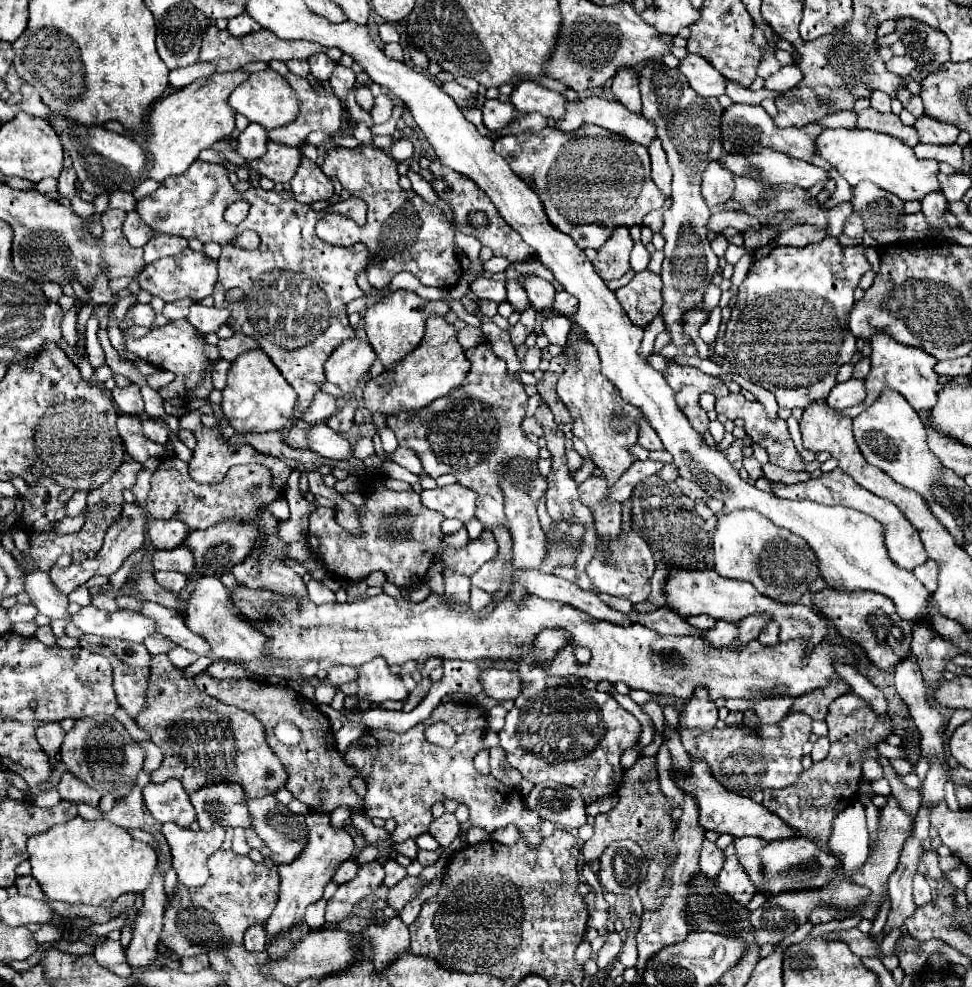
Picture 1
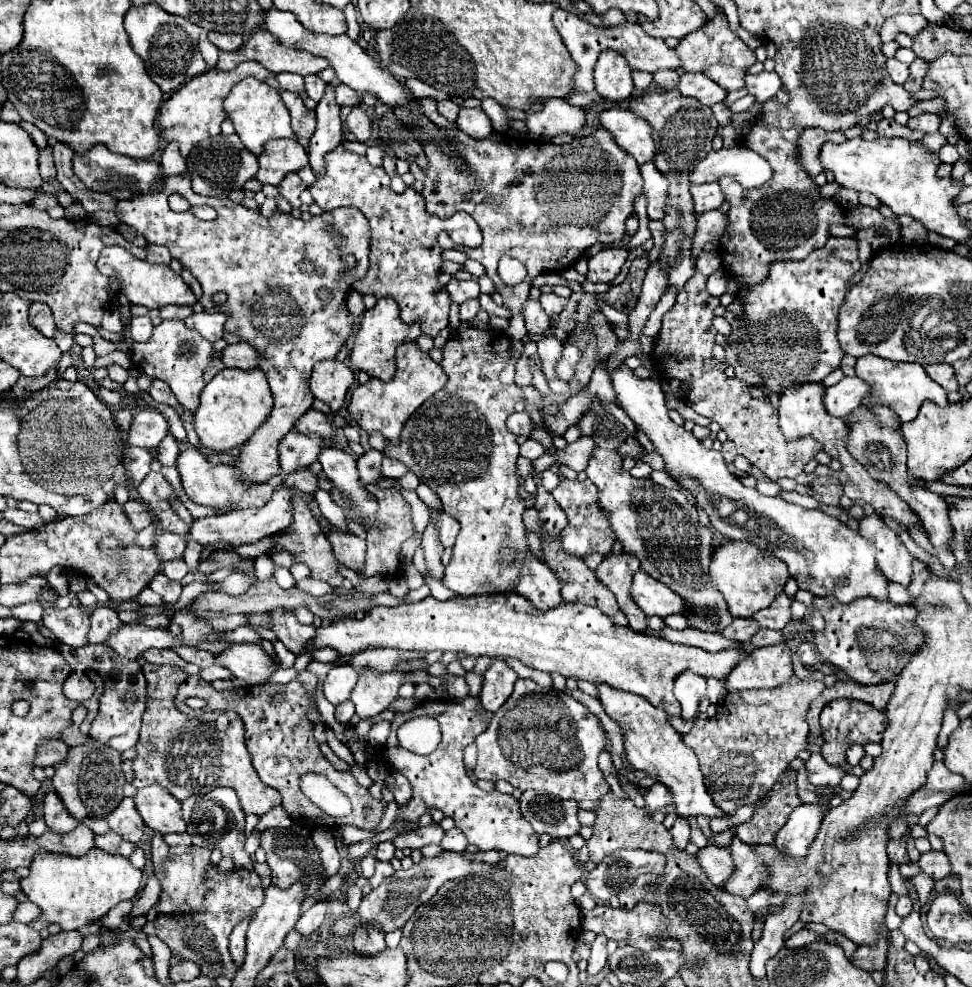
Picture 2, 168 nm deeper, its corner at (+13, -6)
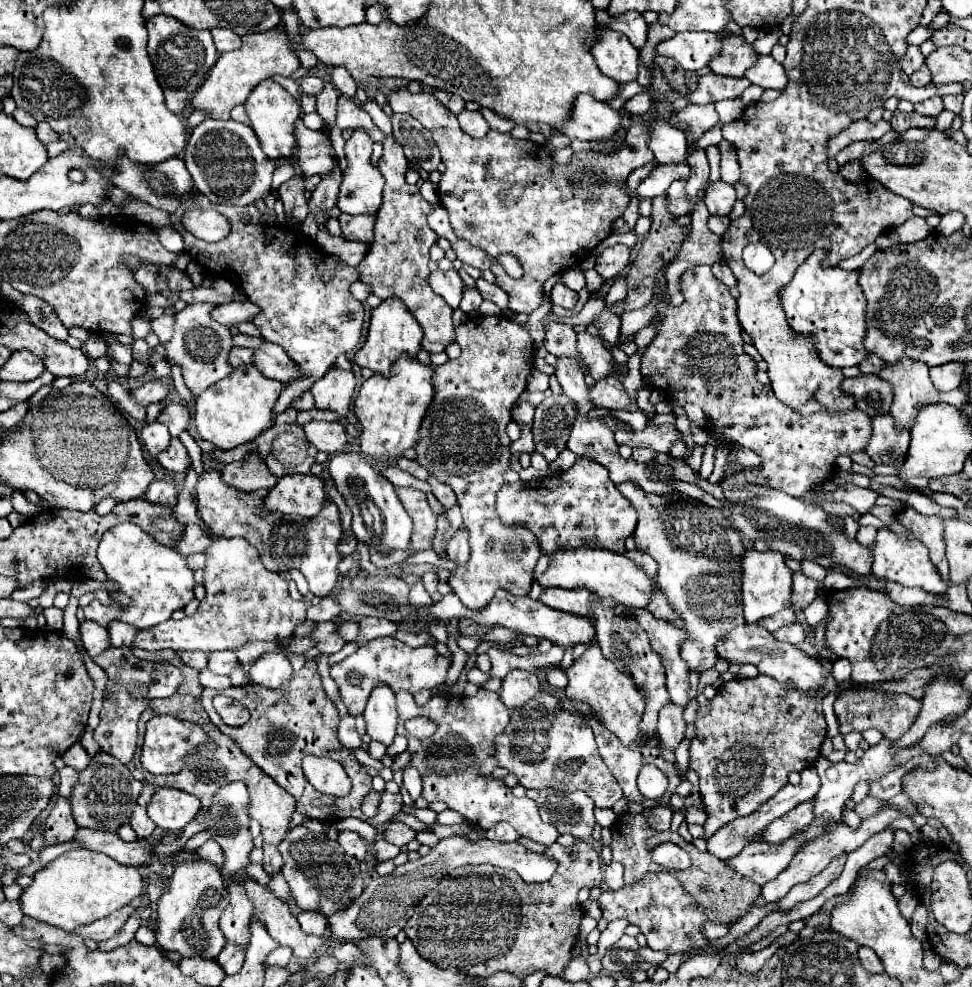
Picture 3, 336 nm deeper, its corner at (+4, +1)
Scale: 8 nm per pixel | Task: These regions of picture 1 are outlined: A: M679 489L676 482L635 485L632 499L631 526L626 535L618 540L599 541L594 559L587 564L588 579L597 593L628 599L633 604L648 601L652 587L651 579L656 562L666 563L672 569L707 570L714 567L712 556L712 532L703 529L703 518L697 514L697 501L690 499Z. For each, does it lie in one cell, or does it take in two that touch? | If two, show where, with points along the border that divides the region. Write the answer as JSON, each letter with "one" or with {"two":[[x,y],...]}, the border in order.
{"A":{"two":[[632,528],[635,528],[646,540],[656,561]]}}

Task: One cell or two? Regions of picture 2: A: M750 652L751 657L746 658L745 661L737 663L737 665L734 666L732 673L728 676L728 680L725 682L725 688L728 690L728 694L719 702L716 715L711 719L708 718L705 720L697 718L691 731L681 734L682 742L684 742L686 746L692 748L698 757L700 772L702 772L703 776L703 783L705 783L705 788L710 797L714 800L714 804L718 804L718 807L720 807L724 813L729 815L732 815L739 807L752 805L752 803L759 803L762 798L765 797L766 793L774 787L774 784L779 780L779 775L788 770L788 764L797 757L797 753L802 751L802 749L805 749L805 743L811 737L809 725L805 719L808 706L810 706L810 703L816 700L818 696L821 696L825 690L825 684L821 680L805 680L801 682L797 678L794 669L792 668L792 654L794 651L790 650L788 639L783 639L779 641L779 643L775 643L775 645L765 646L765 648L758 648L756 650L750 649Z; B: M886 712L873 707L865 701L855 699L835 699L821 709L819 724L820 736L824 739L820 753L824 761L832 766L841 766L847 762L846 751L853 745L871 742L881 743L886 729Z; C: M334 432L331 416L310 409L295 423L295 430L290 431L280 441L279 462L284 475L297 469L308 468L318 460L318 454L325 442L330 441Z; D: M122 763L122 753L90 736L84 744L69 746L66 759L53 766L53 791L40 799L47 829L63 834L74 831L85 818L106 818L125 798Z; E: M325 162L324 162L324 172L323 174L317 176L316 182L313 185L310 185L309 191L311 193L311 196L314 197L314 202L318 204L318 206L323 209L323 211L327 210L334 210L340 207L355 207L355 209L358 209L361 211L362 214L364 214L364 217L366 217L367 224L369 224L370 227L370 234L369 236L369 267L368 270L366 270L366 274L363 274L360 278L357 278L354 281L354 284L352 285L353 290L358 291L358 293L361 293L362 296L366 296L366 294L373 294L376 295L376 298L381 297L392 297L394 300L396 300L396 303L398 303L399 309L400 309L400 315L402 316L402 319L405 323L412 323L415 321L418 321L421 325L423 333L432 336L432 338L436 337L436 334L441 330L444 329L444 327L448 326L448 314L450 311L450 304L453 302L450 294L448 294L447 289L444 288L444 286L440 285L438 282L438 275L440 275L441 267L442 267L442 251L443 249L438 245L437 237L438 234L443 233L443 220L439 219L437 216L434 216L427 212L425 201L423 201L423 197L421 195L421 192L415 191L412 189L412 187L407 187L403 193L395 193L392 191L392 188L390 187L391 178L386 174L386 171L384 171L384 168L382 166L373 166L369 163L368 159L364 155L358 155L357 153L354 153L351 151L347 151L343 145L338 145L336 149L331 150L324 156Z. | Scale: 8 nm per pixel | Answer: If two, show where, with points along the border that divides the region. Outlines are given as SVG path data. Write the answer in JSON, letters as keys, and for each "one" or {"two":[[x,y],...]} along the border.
{"A":{"two":[[795,675],[775,688],[728,692]]},"B":"one","C":{"two":[[295,430],[304,433],[316,433],[325,441]]},"D":{"two":[[53,789],[64,807],[79,821]]},"E":"one"}

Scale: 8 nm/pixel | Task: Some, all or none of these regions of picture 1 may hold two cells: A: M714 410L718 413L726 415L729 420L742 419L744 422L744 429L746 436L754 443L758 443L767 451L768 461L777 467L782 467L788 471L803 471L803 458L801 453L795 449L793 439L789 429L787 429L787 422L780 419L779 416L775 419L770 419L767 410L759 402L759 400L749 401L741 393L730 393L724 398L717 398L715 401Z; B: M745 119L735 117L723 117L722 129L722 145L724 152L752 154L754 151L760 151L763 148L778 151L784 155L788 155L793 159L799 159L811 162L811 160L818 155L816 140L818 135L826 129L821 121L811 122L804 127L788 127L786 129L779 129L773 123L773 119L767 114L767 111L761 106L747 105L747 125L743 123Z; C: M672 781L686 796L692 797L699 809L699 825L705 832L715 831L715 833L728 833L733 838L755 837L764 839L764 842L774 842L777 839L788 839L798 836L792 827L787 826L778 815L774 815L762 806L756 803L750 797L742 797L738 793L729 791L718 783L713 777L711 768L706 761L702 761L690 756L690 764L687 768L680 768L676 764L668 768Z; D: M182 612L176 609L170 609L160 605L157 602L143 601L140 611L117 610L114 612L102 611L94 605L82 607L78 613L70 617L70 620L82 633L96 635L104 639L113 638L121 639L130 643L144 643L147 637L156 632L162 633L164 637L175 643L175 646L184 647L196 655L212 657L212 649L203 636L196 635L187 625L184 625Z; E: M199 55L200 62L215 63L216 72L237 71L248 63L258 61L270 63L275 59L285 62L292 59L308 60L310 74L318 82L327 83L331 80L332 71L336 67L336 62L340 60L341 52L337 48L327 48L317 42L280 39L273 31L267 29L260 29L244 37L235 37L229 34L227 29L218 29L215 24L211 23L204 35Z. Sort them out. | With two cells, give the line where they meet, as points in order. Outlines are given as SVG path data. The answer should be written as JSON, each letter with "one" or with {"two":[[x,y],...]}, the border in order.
{"A":"one","B":"one","C":"one","D":{"two":[[139,612],[145,614],[154,623],[156,631]]},"E":{"two":[[308,60],[313,54],[325,53],[335,62]]}}

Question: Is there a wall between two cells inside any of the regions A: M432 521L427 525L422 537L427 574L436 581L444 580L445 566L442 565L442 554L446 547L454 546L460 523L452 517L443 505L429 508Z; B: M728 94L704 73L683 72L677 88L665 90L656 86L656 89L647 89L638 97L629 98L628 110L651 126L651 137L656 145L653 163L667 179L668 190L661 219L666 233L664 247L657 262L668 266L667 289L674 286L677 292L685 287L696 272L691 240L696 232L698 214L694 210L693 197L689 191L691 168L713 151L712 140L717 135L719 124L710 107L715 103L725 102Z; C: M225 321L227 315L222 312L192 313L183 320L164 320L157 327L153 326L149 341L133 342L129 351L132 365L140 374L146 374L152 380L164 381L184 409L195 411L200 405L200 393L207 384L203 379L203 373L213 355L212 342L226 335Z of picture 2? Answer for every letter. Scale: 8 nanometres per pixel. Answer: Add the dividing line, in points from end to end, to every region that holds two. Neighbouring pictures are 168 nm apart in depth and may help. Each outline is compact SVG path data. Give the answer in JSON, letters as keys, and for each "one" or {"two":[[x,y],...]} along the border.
{"A":{"two":[[433,521],[433,525],[437,529],[438,538],[444,548]]},"B":{"two":[[677,87],[677,90],[685,96],[691,96],[709,107]]},"C":{"two":[[183,320],[182,322],[188,328],[193,328],[211,342]]}}

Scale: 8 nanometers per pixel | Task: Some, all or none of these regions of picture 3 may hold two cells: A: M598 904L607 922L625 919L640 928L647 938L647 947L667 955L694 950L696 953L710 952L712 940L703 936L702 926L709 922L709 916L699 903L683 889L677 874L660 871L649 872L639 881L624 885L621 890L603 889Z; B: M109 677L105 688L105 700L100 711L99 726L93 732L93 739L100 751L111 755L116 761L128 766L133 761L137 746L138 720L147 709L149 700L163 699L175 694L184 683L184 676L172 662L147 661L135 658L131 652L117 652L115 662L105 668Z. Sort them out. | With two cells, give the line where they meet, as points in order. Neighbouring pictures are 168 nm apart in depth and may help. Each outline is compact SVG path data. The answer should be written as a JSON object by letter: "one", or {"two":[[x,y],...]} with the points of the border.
{"A":"one","B":"one"}

